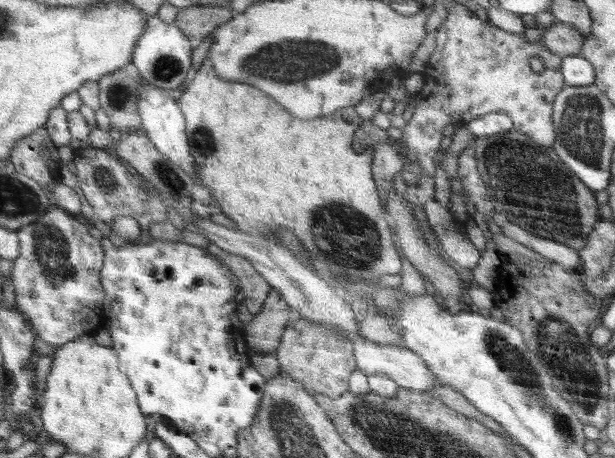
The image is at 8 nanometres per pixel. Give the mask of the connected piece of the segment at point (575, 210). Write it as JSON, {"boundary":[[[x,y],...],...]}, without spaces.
{"boundary":[[[515,129],[506,134],[475,137],[472,146],[475,148],[476,160],[479,163],[476,167],[489,194],[488,199],[497,205],[497,213],[503,213],[511,223],[515,223],[521,229],[561,242],[571,249],[579,251],[588,245],[589,237],[596,227],[595,223],[599,221],[599,207],[595,195],[593,190],[564,164],[553,147],[539,145],[528,135]]]}

